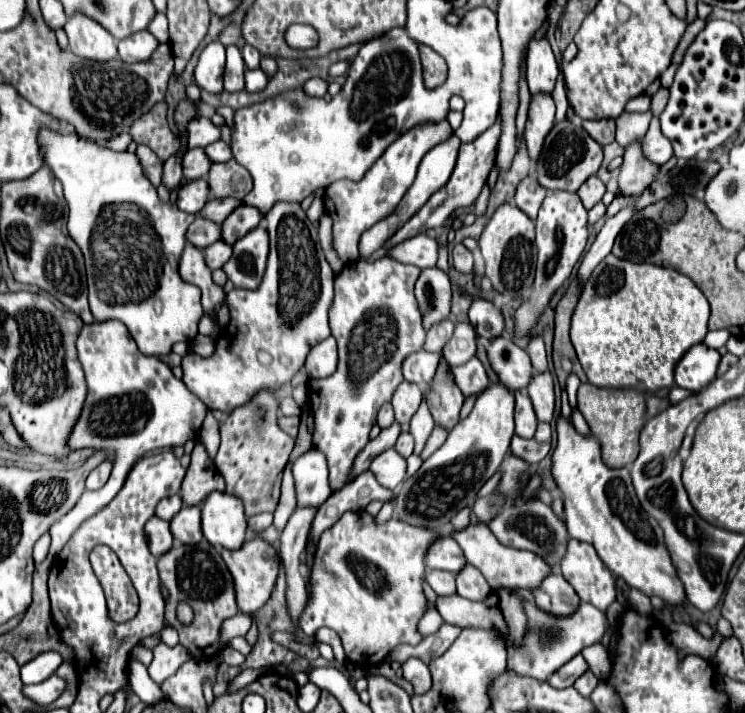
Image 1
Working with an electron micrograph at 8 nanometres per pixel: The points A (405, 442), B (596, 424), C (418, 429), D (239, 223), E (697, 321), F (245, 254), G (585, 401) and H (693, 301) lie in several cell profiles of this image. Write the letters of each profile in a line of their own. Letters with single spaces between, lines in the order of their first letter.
A
B G
C
D
E H
F

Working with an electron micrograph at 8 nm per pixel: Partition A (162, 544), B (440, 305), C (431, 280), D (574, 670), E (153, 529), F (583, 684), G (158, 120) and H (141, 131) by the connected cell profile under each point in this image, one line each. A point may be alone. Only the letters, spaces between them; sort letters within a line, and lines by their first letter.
A E
B C
D
F
G H

